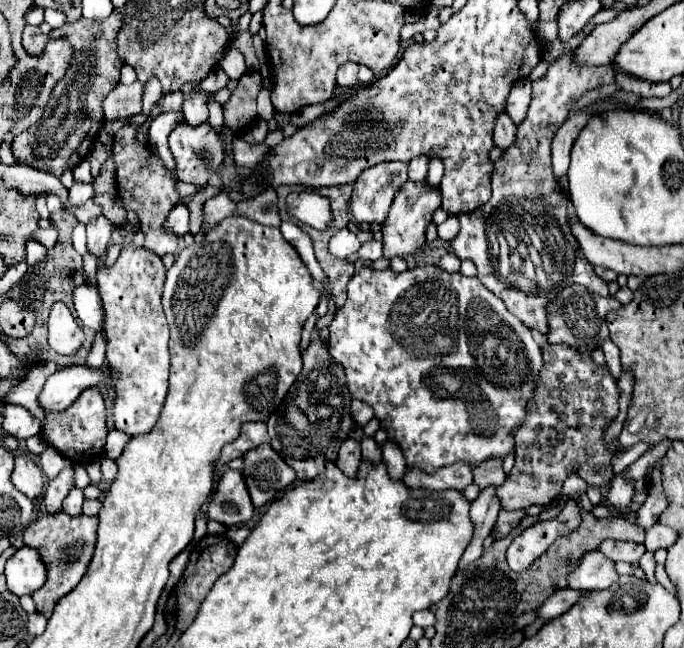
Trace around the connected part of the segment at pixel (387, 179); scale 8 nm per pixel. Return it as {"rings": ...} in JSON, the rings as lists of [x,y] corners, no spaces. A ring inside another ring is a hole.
{"rings":[[[388,161],[366,169],[354,183],[350,213],[358,223],[384,225],[398,185],[408,181],[408,165]]]}

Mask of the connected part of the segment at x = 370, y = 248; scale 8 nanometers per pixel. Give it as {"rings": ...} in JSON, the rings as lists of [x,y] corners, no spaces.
{"rings":[[[368,241],[360,247],[358,251],[360,259],[366,259],[366,261],[376,261],[382,257],[382,243],[380,241]]]}

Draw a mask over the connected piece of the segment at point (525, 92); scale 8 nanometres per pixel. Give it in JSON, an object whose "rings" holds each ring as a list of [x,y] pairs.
{"rings":[[[528,77],[516,81],[516,85],[512,85],[512,91],[506,103],[506,111],[516,125],[526,117],[530,99],[532,99],[532,81]]]}

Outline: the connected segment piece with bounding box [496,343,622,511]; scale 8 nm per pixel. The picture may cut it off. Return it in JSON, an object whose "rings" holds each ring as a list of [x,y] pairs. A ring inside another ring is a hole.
{"rings":[[[544,345],[542,347],[544,367],[540,371],[540,381],[534,391],[534,399],[528,403],[528,417],[526,423],[516,431],[516,463],[512,473],[506,477],[506,481],[496,489],[496,497],[500,501],[500,507],[504,511],[514,509],[526,509],[532,505],[548,505],[554,497],[560,495],[562,483],[568,477],[568,471],[578,469],[580,477],[584,477],[586,483],[602,487],[608,485],[614,479],[610,459],[614,453],[618,453],[622,447],[618,441],[612,443],[608,449],[602,441],[602,431],[618,415],[618,385],[614,383],[608,369],[598,367],[588,353],[578,353],[576,349],[568,345]]]}

